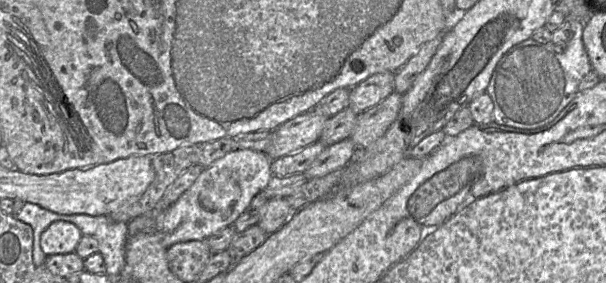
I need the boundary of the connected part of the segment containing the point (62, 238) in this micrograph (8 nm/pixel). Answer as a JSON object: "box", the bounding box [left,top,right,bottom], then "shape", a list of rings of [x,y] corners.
{"box":[40,221,82,256],"shape":[[[54,221],[41,234],[40,246],[46,256],[72,253],[82,237],[79,228],[67,221]]]}

